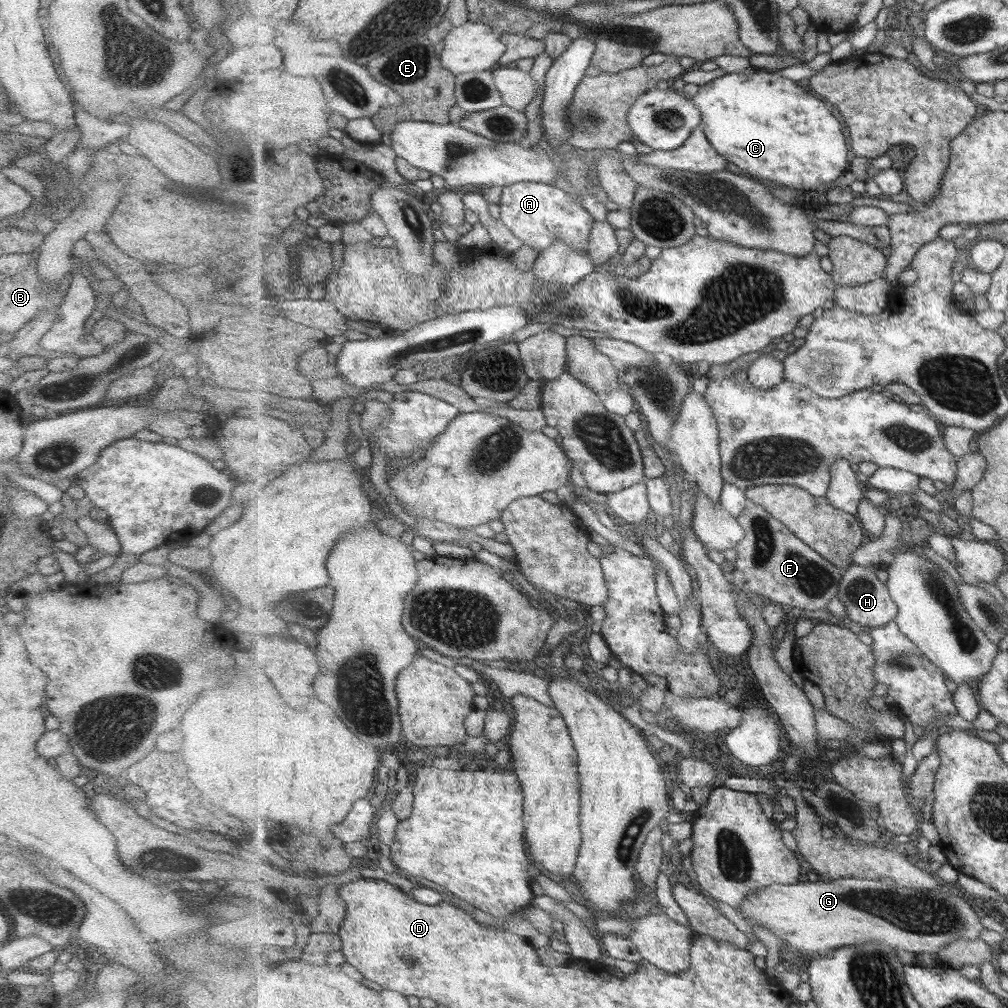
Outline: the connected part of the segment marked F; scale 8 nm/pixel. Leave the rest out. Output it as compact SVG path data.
M750 504L739 516L738 521L746 530L743 540L736 546L737 559L732 564L733 582L750 595L761 594L773 603L785 607L797 607L803 610L816 611L828 608L829 602L838 596L844 572L813 547L804 543L790 528L787 528L777 517L774 517L764 506Z

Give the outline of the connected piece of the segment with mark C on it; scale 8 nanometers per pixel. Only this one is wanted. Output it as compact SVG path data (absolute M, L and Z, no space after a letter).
M747 69L726 73L701 86L692 97L700 108L703 120L701 129L717 150L729 163L737 165L745 177L771 180L797 190L823 190L825 184L835 182L849 169L849 146L843 132L843 124L829 110L829 106L803 90L797 82L779 73L765 69Z

